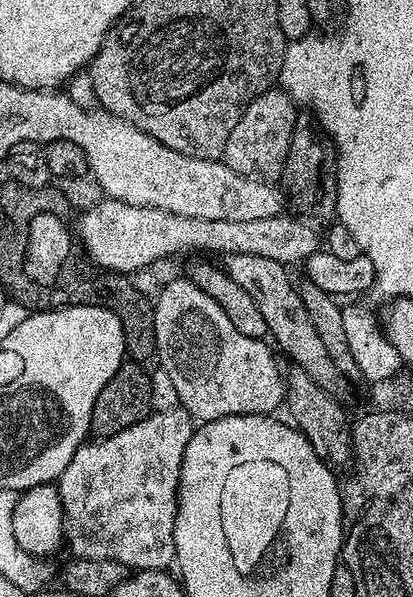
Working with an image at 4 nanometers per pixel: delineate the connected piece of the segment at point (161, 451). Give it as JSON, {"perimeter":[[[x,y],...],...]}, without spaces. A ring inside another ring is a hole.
{"perimeter":[[[178,406],[171,410],[162,412],[153,410],[147,418],[135,422],[135,426],[127,426],[127,430],[119,430],[110,436],[102,436],[92,442],[86,442],[75,450],[71,462],[67,462],[67,470],[63,470],[61,479],[56,481],[56,488],[59,498],[62,500],[62,514],[65,518],[64,543],[69,546],[76,558],[87,558],[88,560],[114,560],[125,565],[130,570],[140,570],[143,568],[168,569],[176,561],[175,538],[175,514],[177,513],[177,487],[181,477],[181,467],[183,466],[183,454],[187,450],[187,442],[191,442],[195,421],[184,408]]]}

